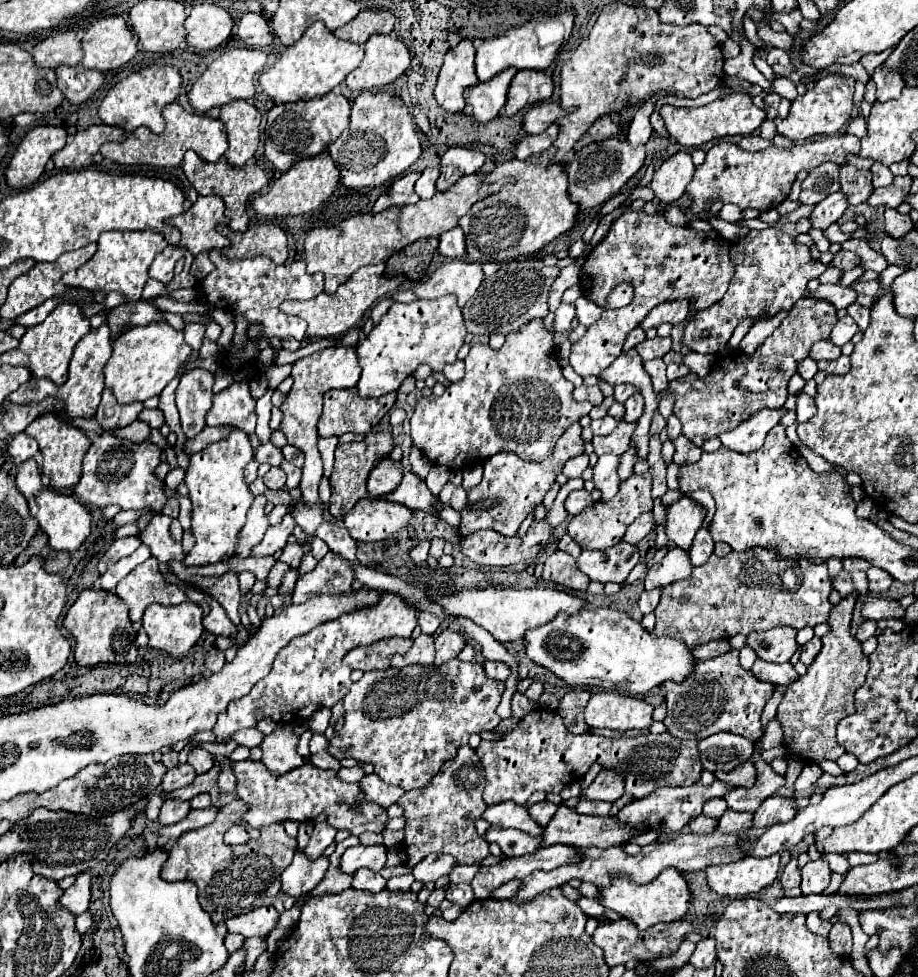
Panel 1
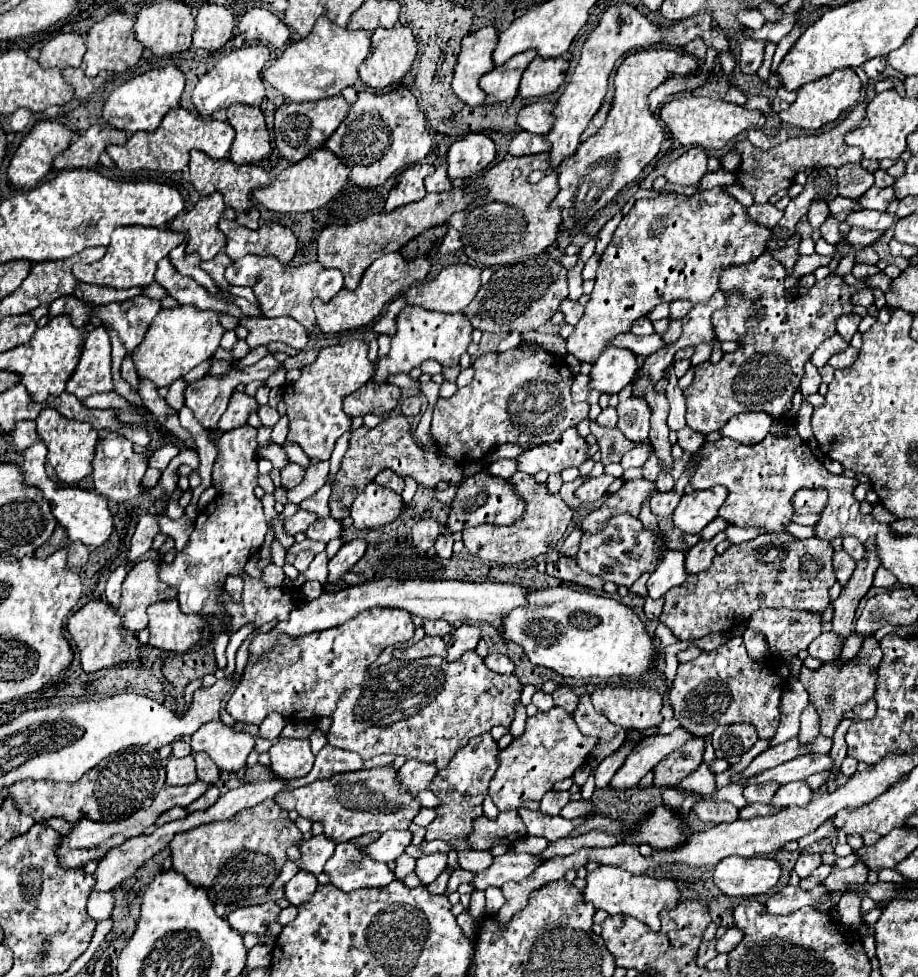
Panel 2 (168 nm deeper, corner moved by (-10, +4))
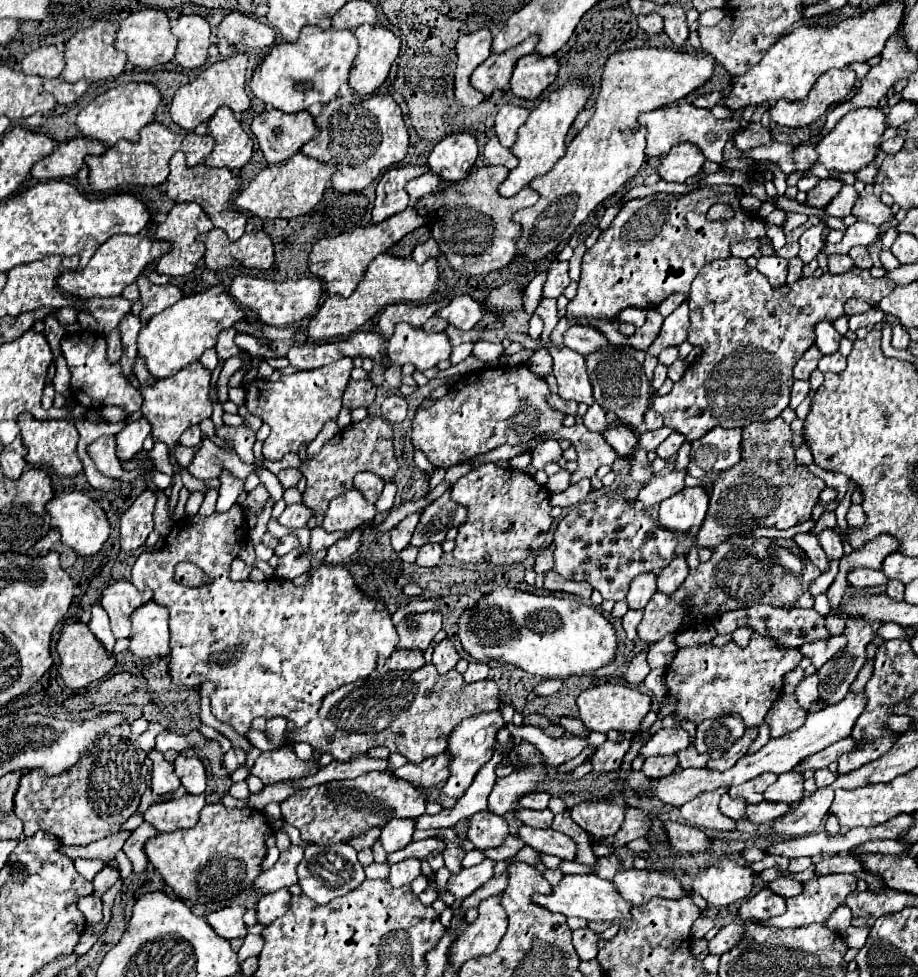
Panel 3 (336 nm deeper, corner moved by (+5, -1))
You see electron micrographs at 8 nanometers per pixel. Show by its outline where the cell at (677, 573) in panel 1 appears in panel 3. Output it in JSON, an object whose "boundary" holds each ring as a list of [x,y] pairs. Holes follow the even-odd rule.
{"boundary":[[[654,573],[638,575],[630,583],[630,591],[628,591],[626,603],[628,603],[630,609],[644,609],[654,593],[656,593],[656,575]]]}

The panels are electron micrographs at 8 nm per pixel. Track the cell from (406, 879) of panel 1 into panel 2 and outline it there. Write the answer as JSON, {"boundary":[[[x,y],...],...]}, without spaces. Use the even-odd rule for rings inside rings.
{"boundary":[[[407,854],[399,856],[399,858],[395,860],[395,864],[397,864],[397,868],[395,868],[395,878],[397,878],[397,880],[403,880],[403,878],[409,876],[411,872],[415,872],[415,860],[409,858]]]}

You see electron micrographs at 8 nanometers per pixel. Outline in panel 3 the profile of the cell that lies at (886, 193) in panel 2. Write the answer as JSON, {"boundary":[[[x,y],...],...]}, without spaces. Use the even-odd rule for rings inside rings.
{"boundary":[[[844,185],[840,193],[836,193],[832,203],[826,205],[826,213],[832,217],[846,217],[850,215],[854,201],[856,201],[856,189],[850,185]]]}

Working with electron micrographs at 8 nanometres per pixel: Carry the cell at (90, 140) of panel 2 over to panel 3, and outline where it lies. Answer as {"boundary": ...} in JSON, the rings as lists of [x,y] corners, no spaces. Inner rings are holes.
{"boundary":[[[76,137],[76,139],[70,139],[70,141],[56,145],[52,155],[44,157],[42,161],[38,161],[32,167],[30,175],[38,181],[72,177],[82,167],[86,155],[102,155],[104,151],[106,151],[106,147],[102,143],[98,143],[96,139]]]}

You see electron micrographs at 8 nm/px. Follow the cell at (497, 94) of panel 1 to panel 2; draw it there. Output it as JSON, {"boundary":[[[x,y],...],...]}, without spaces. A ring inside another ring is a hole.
{"boundary":[[[527,50],[527,54],[511,58],[507,66],[497,66],[489,74],[485,74],[479,82],[481,90],[487,94],[485,104],[499,104],[505,100],[513,100],[517,96],[519,80],[535,56],[537,56],[535,50]]]}

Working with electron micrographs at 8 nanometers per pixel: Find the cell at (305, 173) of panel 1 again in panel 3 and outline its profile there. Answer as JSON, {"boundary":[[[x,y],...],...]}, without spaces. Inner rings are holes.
{"boundary":[[[302,153],[292,155],[286,161],[280,161],[276,165],[270,165],[262,169],[250,185],[236,197],[234,205],[240,211],[250,211],[262,219],[274,219],[274,217],[298,217],[308,213],[316,203],[322,199],[328,179],[332,177],[334,167],[328,163],[320,163],[318,159],[306,157]]]}

